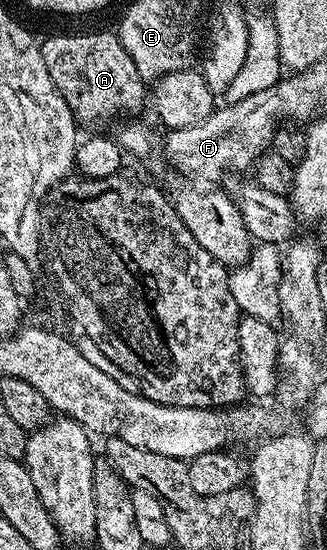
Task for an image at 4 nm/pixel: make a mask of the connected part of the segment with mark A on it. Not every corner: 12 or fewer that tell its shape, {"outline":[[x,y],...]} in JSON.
{"outline":[[115,31],[39,43],[77,125],[139,113],[146,82]]}

